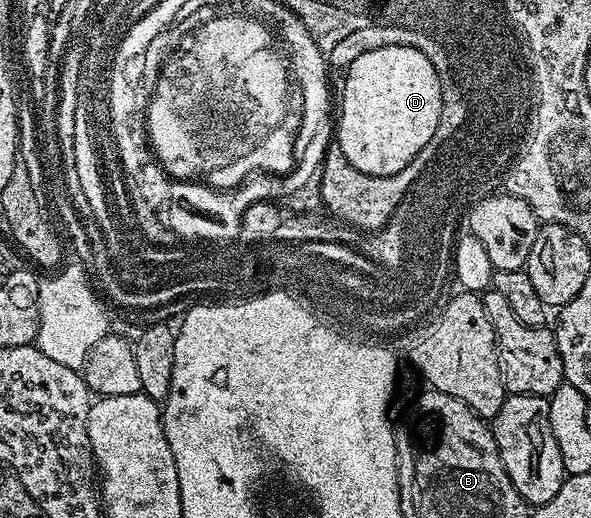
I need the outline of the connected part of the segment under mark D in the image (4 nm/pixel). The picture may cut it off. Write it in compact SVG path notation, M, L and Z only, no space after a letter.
M413 46L365 51L346 71L343 110L337 113L337 143L357 171L378 177L393 175L405 168L437 131L442 101L438 71Z

